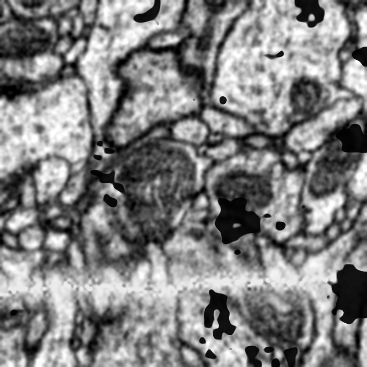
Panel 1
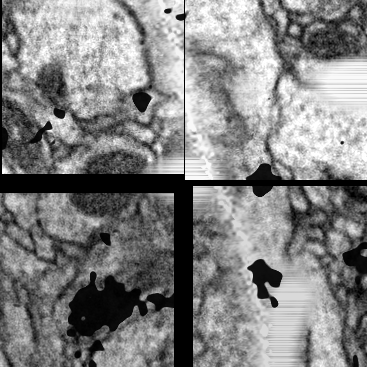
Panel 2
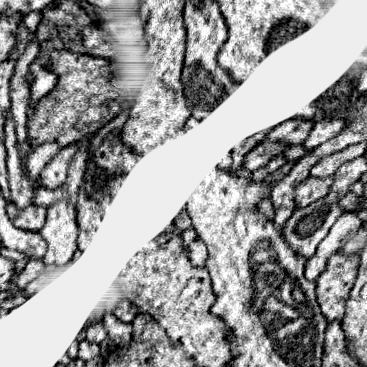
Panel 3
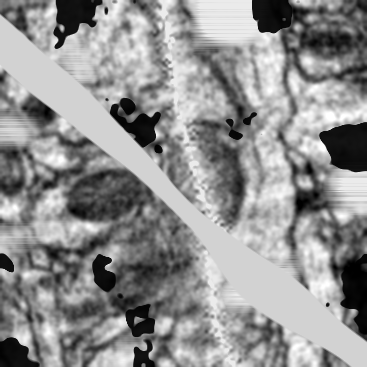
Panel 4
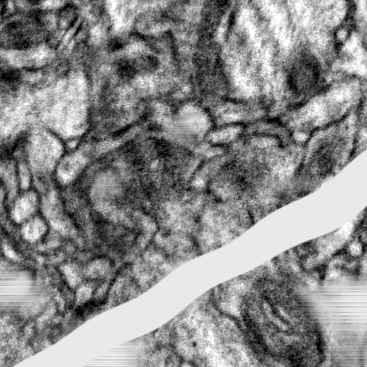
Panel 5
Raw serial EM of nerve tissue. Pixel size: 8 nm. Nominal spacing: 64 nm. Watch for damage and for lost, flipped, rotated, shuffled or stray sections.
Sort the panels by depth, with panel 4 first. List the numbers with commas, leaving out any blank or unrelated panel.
4, 2, 1, 5, 3

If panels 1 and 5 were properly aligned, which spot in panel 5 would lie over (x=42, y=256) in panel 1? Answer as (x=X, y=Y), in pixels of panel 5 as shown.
(x=44, y=244)

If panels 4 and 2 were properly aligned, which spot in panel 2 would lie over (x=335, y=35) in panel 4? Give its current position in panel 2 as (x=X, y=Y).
(x=333, y=35)

